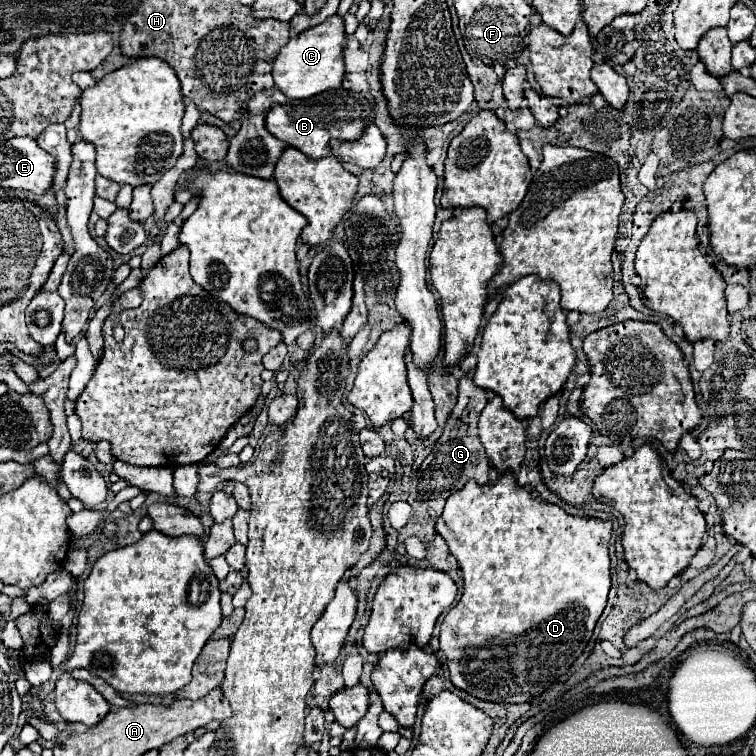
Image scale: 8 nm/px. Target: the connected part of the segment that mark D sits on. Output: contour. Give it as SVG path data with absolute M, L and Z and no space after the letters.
M503 474L495 484L487 484L487 486L479 486L475 480L469 480L465 484L463 490L451 494L445 502L445 510L439 516L435 530L441 534L441 538L447 542L449 552L457 558L459 568L463 572L463 596L457 602L457 606L453 606L443 624L441 624L441 650L447 656L447 664L449 664L449 672L451 672L451 682L455 688L479 698L479 700L487 700L487 702L499 702L499 704L525 704L529 700L533 700L535 696L543 694L559 676L563 676L569 666L581 656L581 652L585 650L593 628L607 604L607 594L611 588L611 578L609 578L609 538L611 538L611 522L603 522L597 518L577 518L577 516L569 516L567 512L563 512L559 506L555 504L547 504L539 498L533 498L533 494L525 488L519 488L513 474Z

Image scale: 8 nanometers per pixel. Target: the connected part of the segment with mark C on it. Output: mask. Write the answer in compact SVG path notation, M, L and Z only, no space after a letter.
M333 14L325 22L293 36L289 44L279 52L279 56L273 62L275 86L287 98L311 98L325 90L341 88L345 76L343 48L345 48L343 18L339 14Z

